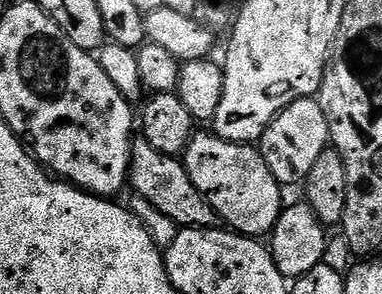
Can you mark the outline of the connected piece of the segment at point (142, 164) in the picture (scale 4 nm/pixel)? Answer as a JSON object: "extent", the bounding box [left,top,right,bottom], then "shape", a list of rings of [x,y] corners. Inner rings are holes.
{"extent":[129,139,216,229],"shape":[[[145,139],[136,140],[131,148],[129,185],[132,190],[135,188],[138,196],[148,200],[184,229],[210,229],[216,224],[215,208],[207,202],[205,195],[201,195],[201,191],[197,191],[182,160],[179,157],[166,157]]]}

